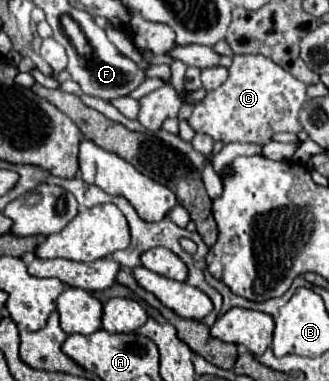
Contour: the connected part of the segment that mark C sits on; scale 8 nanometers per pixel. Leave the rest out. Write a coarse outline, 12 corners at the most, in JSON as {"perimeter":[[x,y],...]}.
{"perimeter":[[263,55],[227,81],[187,123],[225,145],[299,133],[305,83]]}

